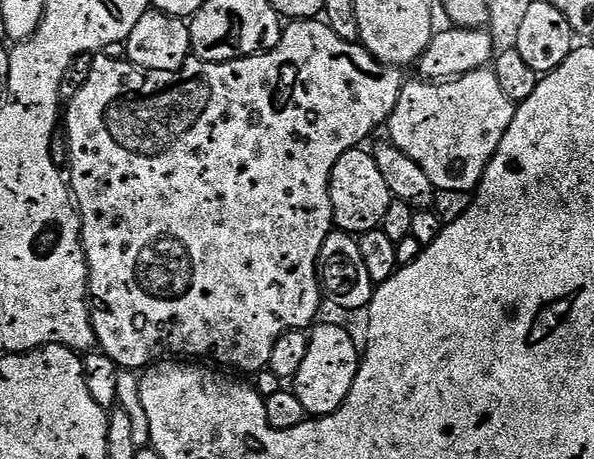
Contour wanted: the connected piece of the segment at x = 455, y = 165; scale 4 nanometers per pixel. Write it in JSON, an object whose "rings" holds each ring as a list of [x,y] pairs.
{"rings":[[[492,69],[473,71],[458,79],[449,81],[417,81],[407,82],[404,94],[398,98],[396,109],[388,120],[389,139],[393,146],[401,149],[424,173],[428,173],[428,181],[439,191],[473,192],[482,182],[484,173],[492,161],[494,154],[504,141],[504,133],[508,133],[508,125],[512,125],[512,117],[516,105],[496,81],[496,73]]]}

